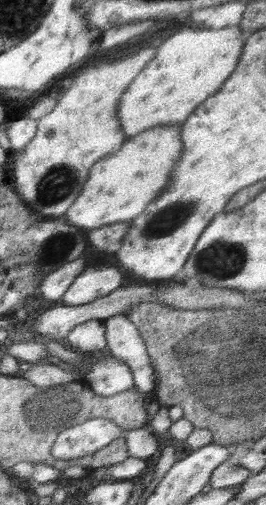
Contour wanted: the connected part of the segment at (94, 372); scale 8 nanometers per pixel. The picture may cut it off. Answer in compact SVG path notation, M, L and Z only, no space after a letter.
M113 353L103 355L95 363L87 364L83 374L95 393L110 397L134 387L133 375L128 365Z

